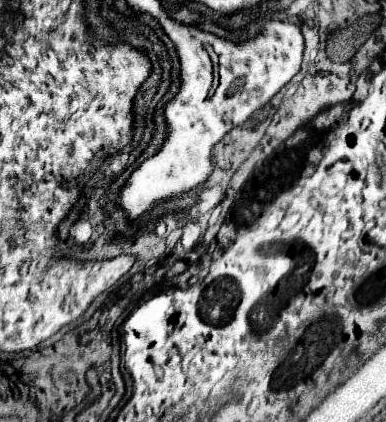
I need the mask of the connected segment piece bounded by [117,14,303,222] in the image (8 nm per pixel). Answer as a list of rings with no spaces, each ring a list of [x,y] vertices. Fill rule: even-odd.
[[[169,14],[157,16],[161,20],[161,26],[169,34],[169,38],[175,42],[177,52],[181,56],[181,92],[165,106],[165,120],[167,120],[167,142],[161,146],[161,150],[153,156],[147,158],[129,178],[125,188],[121,190],[121,196],[117,200],[117,206],[121,206],[129,222],[137,222],[141,216],[145,216],[153,206],[157,206],[163,200],[171,200],[173,196],[203,184],[207,176],[213,170],[213,146],[235,126],[245,122],[255,110],[265,106],[301,68],[303,60],[303,34],[297,24],[283,22],[277,18],[265,20],[263,28],[259,30],[257,36],[247,38],[243,42],[233,42],[225,40],[221,36],[215,36],[211,32],[201,30],[197,24],[181,24],[173,20]],[[209,46],[219,54],[219,66],[215,70],[213,60],[209,56]]]

